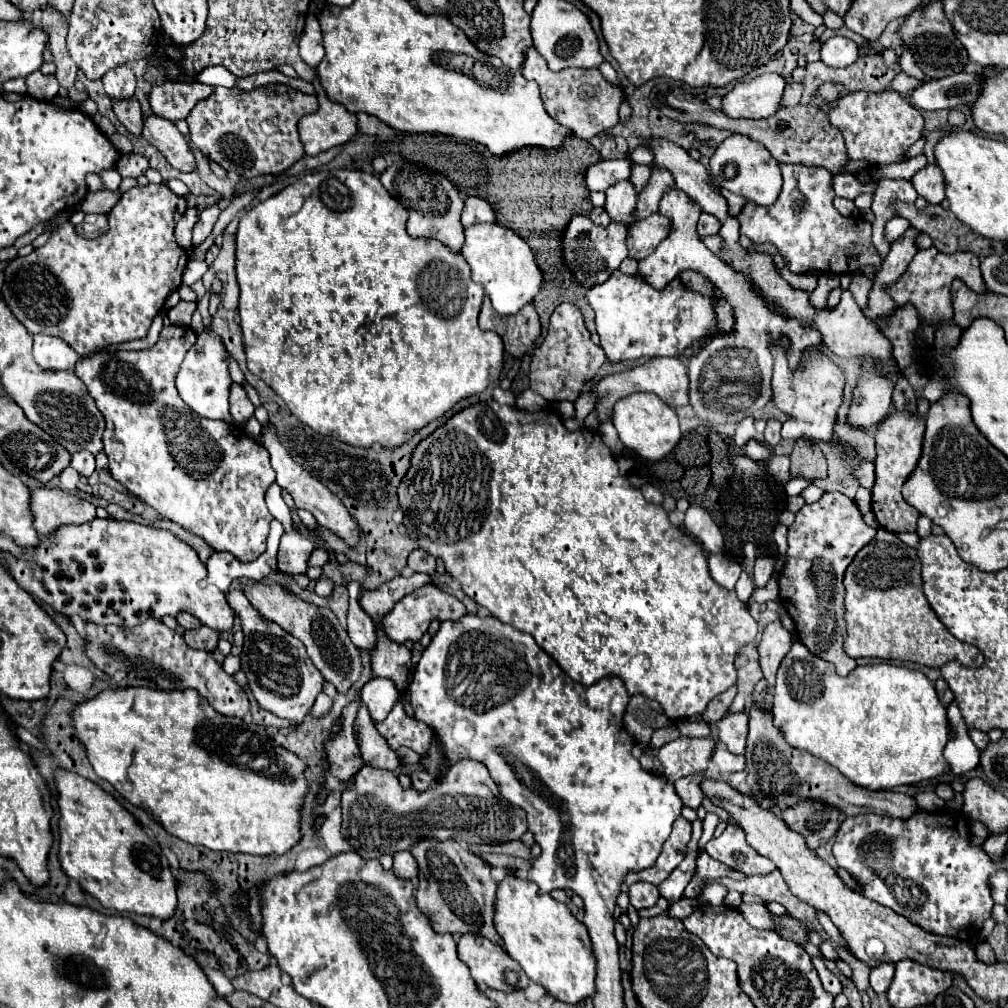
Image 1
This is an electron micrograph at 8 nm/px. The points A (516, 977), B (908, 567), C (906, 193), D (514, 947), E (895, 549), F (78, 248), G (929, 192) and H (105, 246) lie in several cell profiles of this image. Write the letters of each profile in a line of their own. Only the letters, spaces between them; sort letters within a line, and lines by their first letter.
A
B E
C
D
F H
G

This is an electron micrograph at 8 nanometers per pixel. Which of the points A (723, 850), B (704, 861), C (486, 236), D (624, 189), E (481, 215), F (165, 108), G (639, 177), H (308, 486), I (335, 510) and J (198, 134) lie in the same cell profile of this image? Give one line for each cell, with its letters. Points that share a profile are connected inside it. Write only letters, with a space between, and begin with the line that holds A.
A
B
C
D
E
F
G
H I
J

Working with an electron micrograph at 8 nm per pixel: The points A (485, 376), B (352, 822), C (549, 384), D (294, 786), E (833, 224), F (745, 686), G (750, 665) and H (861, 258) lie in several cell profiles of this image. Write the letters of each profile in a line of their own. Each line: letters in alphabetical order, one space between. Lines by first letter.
A
B
C
D
E H
F G

